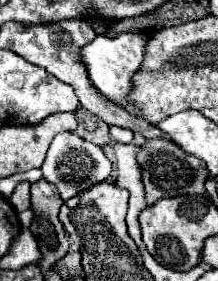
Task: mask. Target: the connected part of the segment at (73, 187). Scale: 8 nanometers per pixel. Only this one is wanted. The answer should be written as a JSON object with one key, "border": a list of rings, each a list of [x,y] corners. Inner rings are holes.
{"border":[[[62,132],[62,134],[58,134],[52,140],[52,144],[48,148],[48,154],[46,154],[46,160],[42,164],[44,178],[48,182],[56,184],[62,200],[68,200],[74,194],[84,192],[88,186],[106,180],[110,176],[110,170],[112,170],[112,164],[106,158],[104,150],[100,146],[80,138],[76,132]]]}

